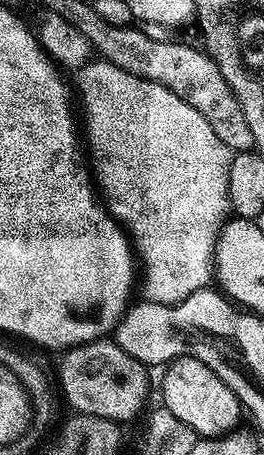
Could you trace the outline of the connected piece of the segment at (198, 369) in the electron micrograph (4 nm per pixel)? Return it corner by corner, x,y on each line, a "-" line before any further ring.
178,357
165,366
163,373
166,374
162,377
161,404
172,411
180,423
188,423
199,438
217,437
239,428
238,420
244,417
242,404
212,370
200,363
200,359

